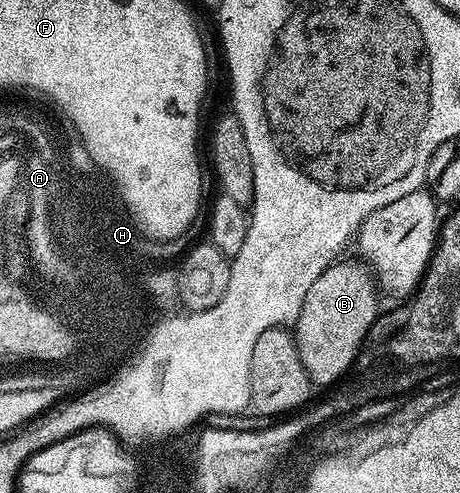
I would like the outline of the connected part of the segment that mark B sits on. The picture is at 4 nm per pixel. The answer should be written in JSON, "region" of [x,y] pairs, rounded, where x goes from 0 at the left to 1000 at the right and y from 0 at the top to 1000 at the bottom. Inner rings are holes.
{"region":[[[746,529],[722,531],[680,576],[672,576],[650,643],[637,655],[637,684],[654,738],[663,738],[663,755],[687,785],[733,773],[763,740],[774,740],[772,724],[828,637],[809,550],[787,529]]]}

